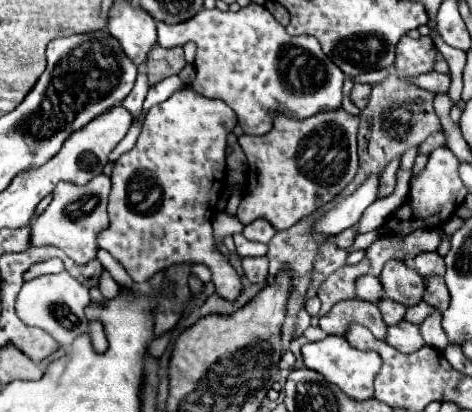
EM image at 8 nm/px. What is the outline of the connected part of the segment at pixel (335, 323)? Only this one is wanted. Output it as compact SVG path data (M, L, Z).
M345 300L341 304L335 304L329 314L321 316L319 326L327 334L345 336L351 324L361 324L373 332L375 338L385 340L387 338L387 324L381 318L381 312L377 304L365 302L365 300Z

